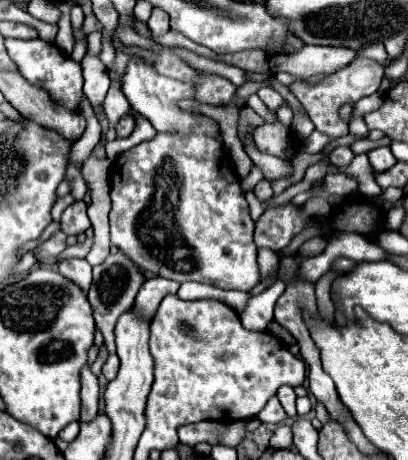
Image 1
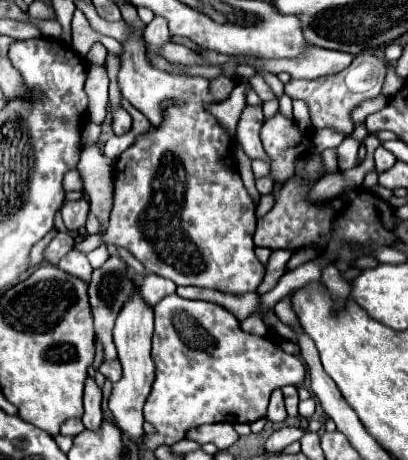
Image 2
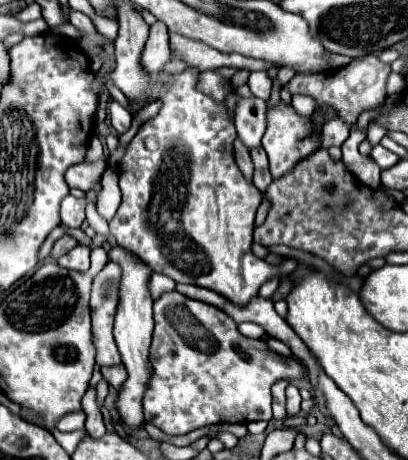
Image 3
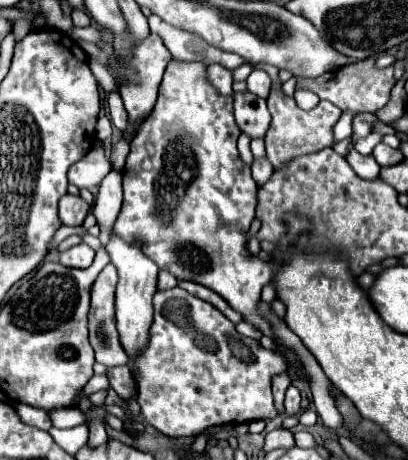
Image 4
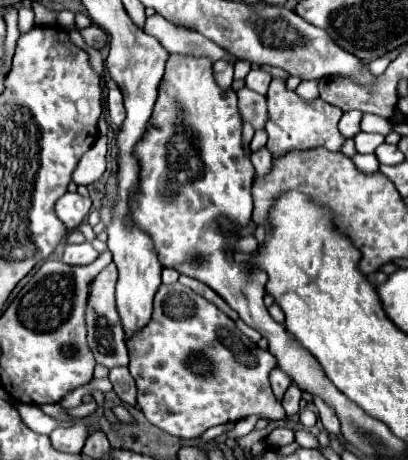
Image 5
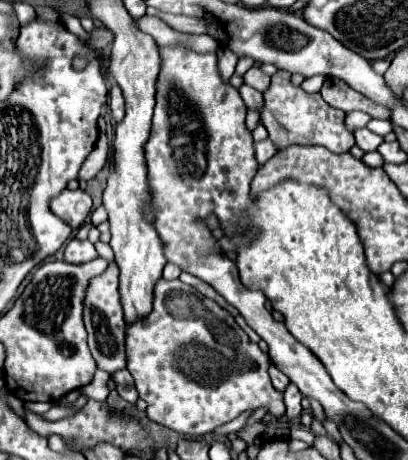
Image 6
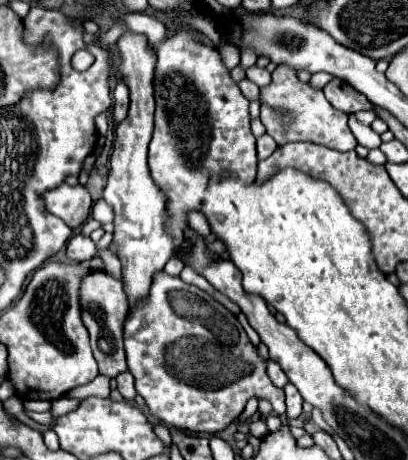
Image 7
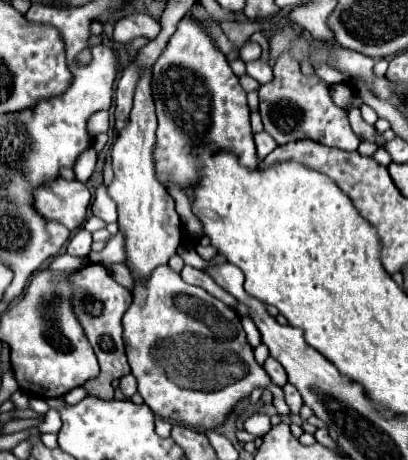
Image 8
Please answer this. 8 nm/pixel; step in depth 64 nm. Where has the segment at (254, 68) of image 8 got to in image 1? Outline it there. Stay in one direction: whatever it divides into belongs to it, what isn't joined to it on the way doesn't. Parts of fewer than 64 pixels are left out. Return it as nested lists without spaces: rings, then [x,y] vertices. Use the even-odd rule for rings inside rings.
[[[262,86],[262,88],[258,90],[258,96],[260,96],[260,100],[262,100],[270,110],[278,110],[278,108],[282,106],[282,102],[284,102],[284,98],[282,98],[276,90],[272,90],[270,86]]]

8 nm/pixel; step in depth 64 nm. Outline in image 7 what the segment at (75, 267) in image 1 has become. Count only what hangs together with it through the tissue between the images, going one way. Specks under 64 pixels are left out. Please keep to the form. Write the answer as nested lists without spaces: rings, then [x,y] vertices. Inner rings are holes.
[[[74,234],[74,236],[68,240],[66,256],[68,256],[70,260],[78,260],[78,262],[92,260],[92,258],[96,256],[96,246],[94,246],[94,242],[90,240],[90,236]]]

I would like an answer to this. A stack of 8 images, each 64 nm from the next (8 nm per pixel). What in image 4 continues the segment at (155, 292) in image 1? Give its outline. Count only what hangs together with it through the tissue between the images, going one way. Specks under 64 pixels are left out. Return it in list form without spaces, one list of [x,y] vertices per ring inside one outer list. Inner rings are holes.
[[[160,270],[160,276],[158,276],[158,290],[164,290],[164,288],[174,288],[178,284],[176,276],[168,270]]]

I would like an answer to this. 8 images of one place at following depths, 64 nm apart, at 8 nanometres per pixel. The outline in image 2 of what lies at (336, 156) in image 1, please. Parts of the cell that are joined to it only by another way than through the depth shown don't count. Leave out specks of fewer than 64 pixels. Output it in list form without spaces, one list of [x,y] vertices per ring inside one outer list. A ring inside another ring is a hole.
[[[346,136],[346,140],[336,148],[338,152],[338,168],[354,168],[358,166],[358,160],[356,160],[356,150],[360,148],[360,140],[352,138],[352,136]]]

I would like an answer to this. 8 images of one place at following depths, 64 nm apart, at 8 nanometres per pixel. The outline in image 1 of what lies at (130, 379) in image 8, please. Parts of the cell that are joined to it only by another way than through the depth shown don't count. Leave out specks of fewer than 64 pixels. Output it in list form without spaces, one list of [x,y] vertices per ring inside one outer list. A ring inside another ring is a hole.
[[[112,354],[112,356],[108,356],[108,360],[106,360],[104,366],[102,366],[102,374],[104,374],[108,380],[114,380],[116,374],[118,374],[118,368],[120,368],[120,360],[118,360],[116,354]]]

